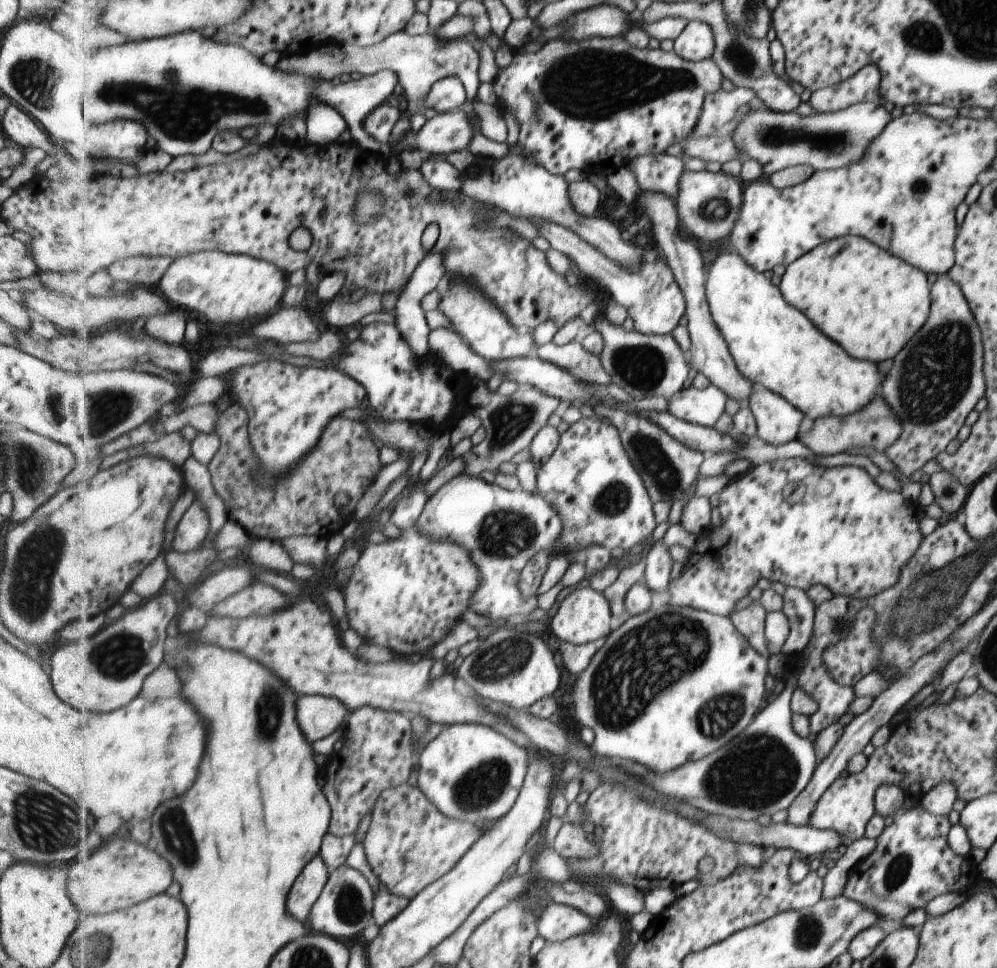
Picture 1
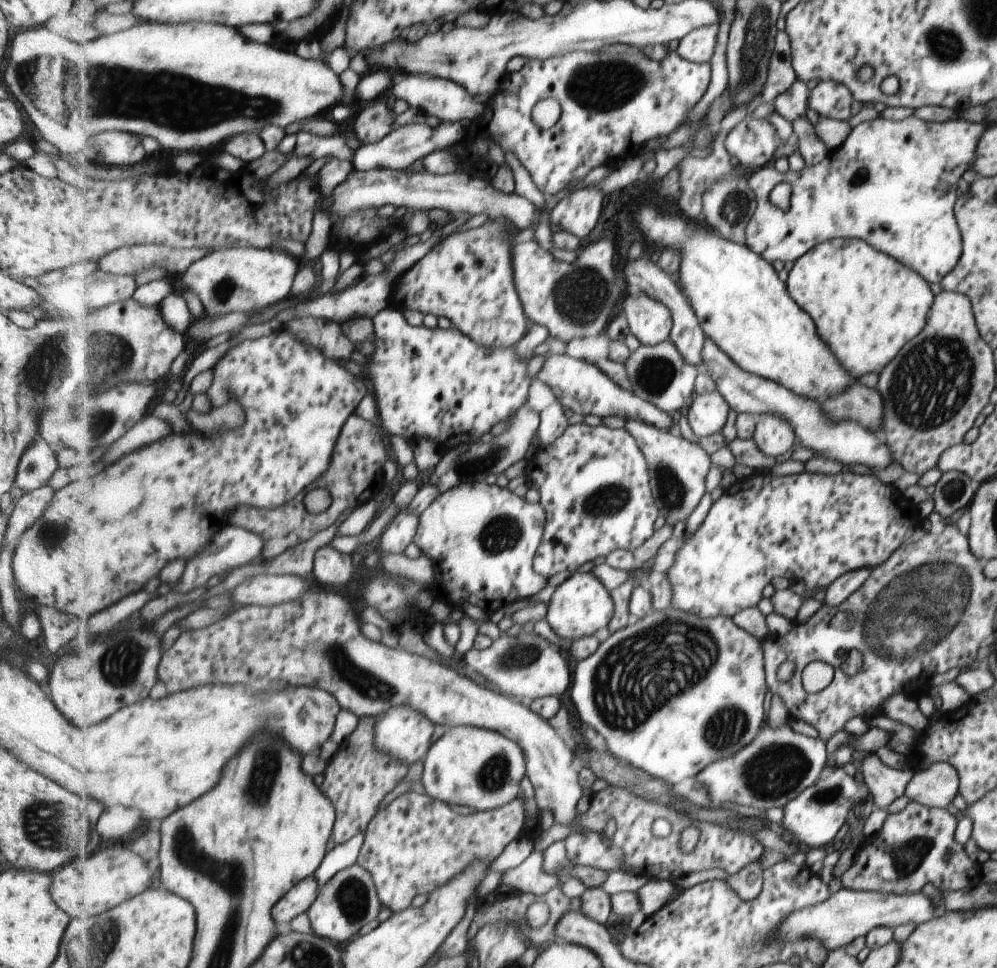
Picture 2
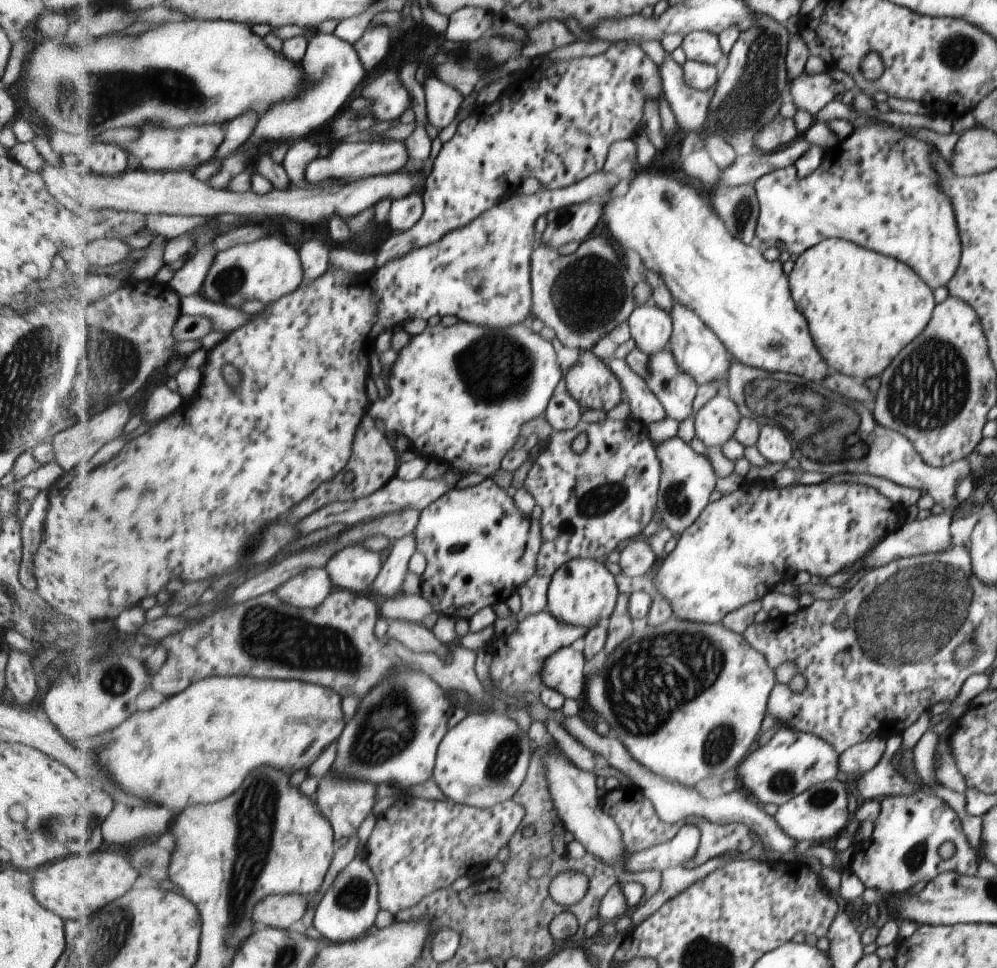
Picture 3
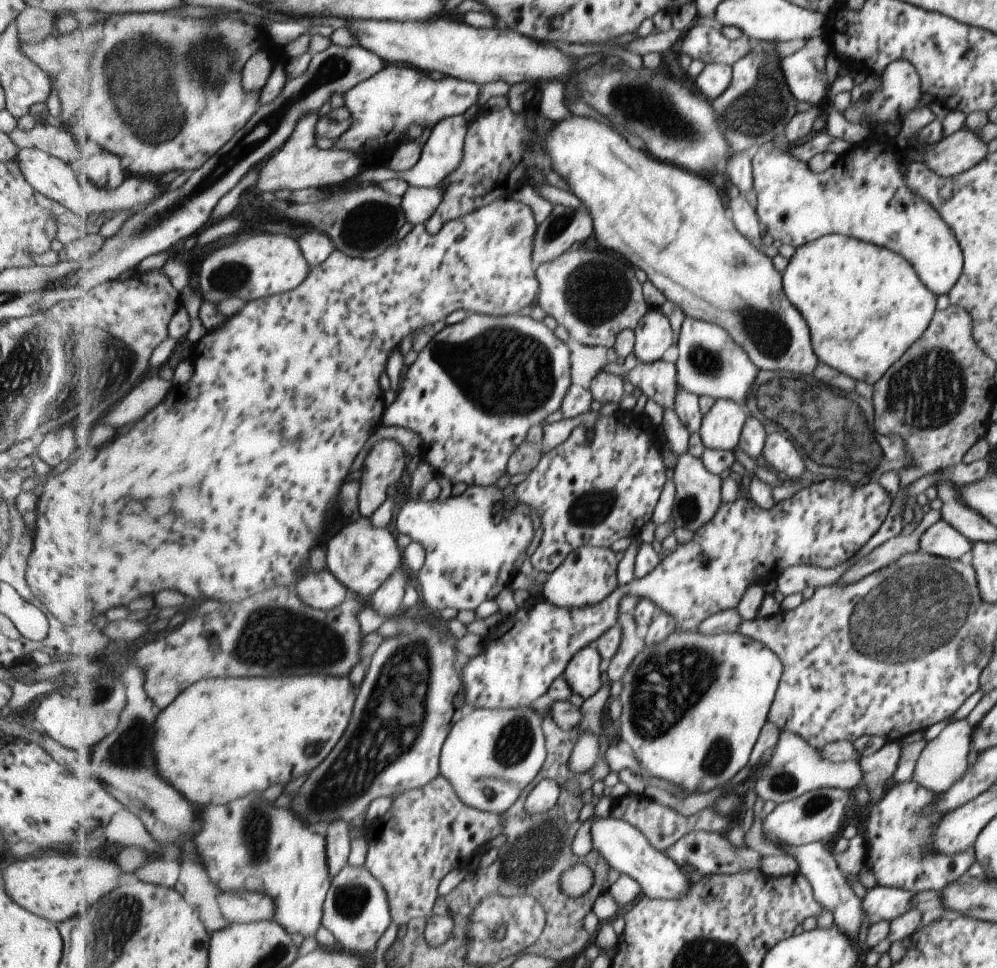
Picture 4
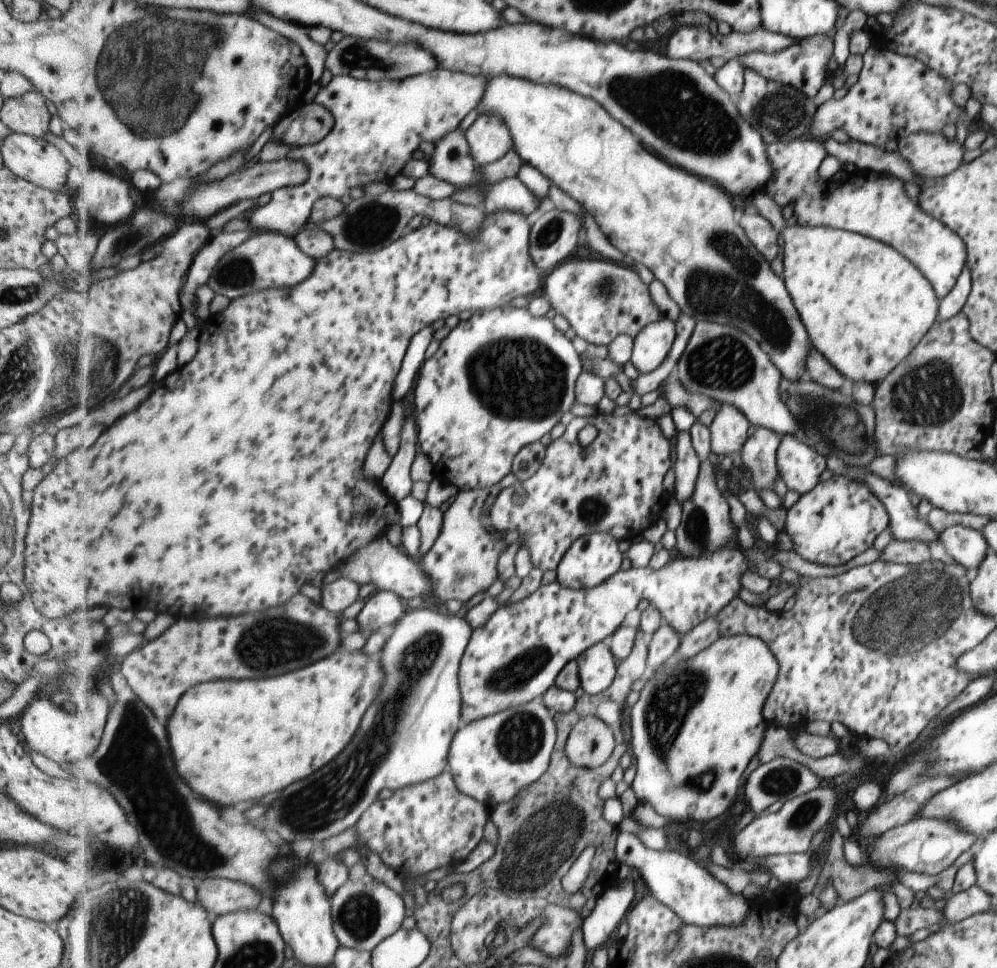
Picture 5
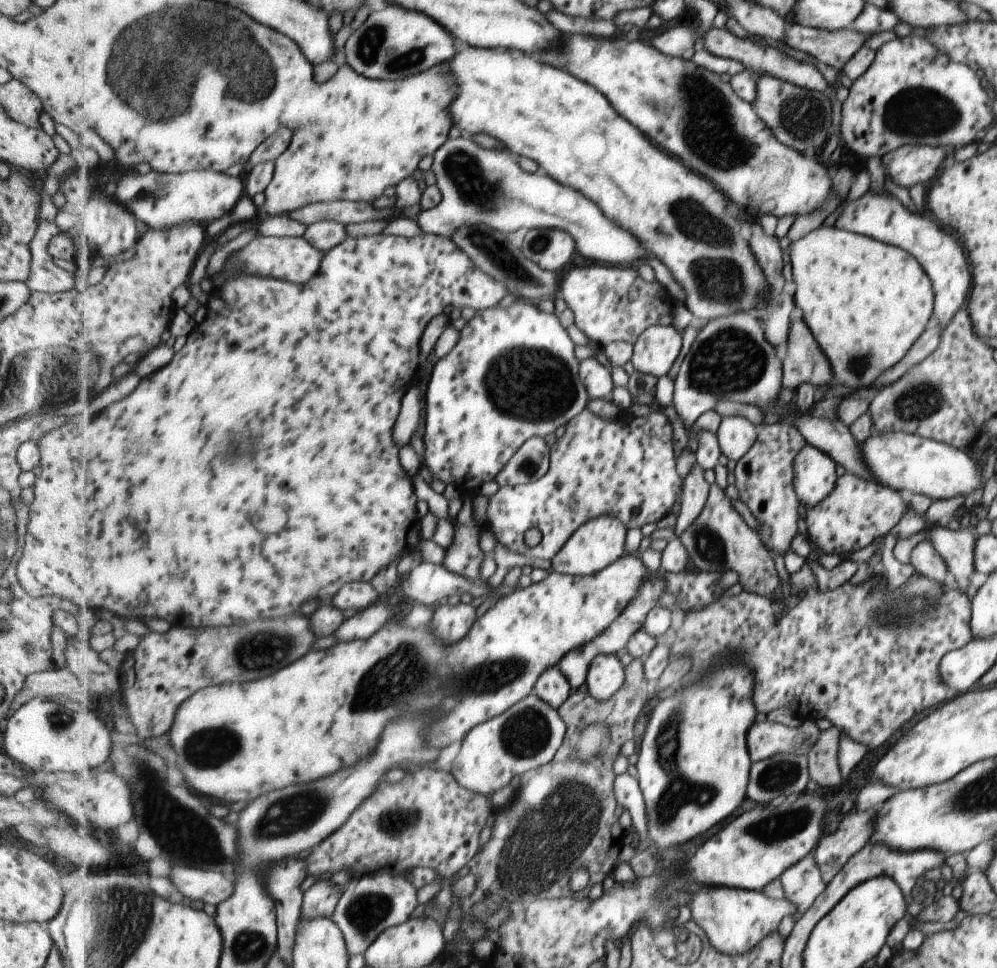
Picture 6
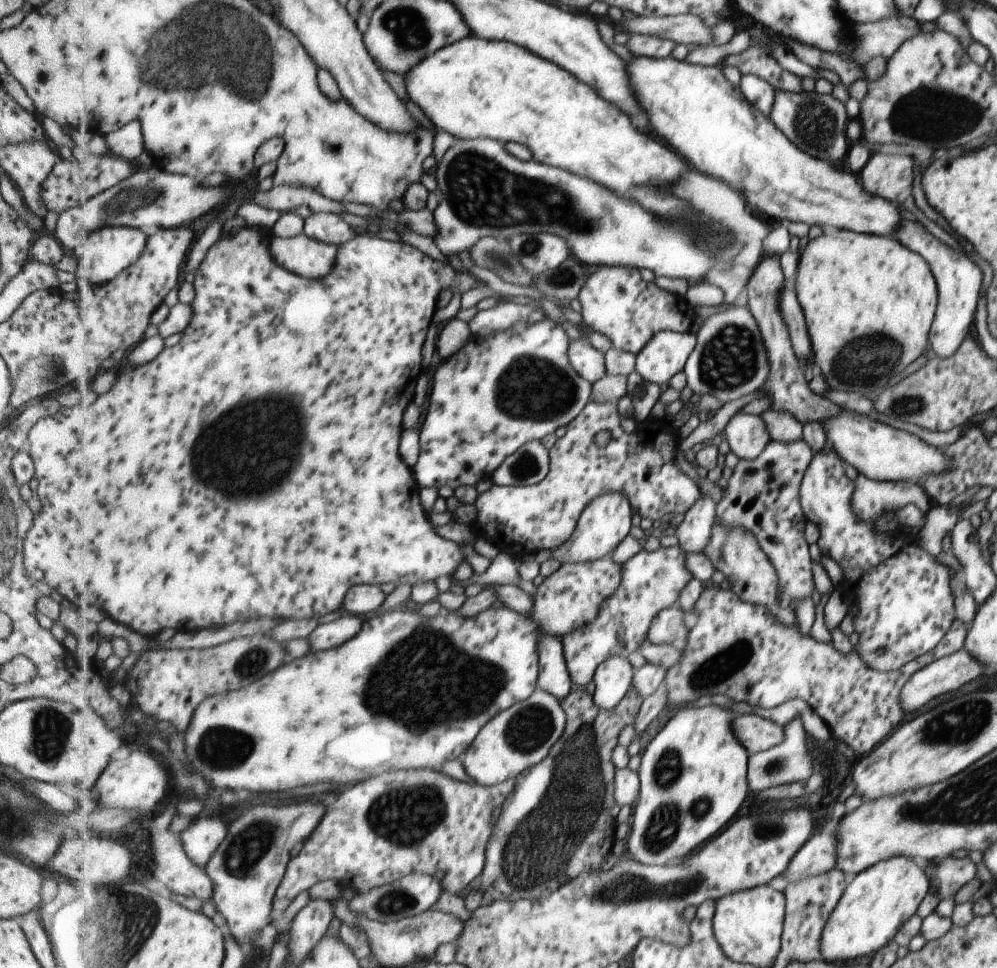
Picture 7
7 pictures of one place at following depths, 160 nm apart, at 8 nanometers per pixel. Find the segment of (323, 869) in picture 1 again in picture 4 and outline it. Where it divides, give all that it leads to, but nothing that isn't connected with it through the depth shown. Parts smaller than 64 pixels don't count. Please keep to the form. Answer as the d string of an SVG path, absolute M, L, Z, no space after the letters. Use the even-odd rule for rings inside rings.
M219 892L217 901L224 918L231 923L274 920L275 902L259 892Z

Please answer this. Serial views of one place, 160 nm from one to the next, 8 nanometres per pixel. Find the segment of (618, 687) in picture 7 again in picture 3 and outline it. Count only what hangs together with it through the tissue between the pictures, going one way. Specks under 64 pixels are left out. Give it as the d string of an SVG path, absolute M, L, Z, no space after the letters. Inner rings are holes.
M567 647L559 650L547 662L546 672L543 673L545 687L559 690L565 698L579 700L585 696L585 652Z

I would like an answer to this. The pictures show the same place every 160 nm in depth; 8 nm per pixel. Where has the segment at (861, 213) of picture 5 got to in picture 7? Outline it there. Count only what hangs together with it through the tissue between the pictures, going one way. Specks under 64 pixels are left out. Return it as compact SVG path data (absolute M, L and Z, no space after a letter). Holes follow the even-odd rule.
M903 220L893 234L889 234L897 242L917 253L927 263L938 287L938 302L934 322L930 330L931 353L940 357L949 357L955 353L963 342L963 332L969 324L971 314L975 312L975 302L979 298L981 286L981 270L969 260L965 253L941 243L917 221Z

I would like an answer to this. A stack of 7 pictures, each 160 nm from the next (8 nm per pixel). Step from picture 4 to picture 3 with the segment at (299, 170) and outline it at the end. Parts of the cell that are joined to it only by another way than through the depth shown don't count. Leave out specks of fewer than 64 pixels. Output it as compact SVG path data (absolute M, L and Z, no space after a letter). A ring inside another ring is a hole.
M385 140L385 142L341 144L339 148L333 150L329 158L317 158L309 168L306 169L306 182L310 184L319 184L325 180L351 180L355 182L357 178L371 178L371 176L383 176L402 170L411 163L409 152L405 141Z

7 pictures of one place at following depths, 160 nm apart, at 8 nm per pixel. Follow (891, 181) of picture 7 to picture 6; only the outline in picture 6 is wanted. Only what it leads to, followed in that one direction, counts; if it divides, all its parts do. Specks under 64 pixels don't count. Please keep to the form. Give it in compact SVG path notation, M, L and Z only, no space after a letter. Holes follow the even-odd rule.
M901 145L884 154L881 162L895 184L911 188L915 184L927 184L927 180L933 180L943 156L945 152L940 146Z

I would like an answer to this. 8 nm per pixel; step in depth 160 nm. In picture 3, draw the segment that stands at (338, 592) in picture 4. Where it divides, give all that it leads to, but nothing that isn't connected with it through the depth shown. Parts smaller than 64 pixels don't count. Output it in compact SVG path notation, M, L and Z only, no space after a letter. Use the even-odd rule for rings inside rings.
M309 568L279 586L276 591L279 598L296 608L319 608L331 592L335 592L335 584L326 568Z

